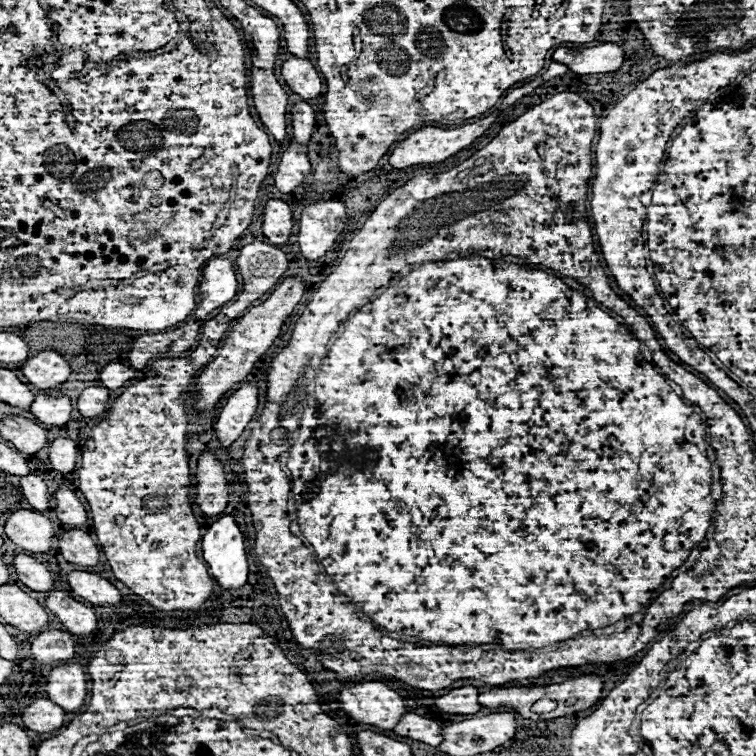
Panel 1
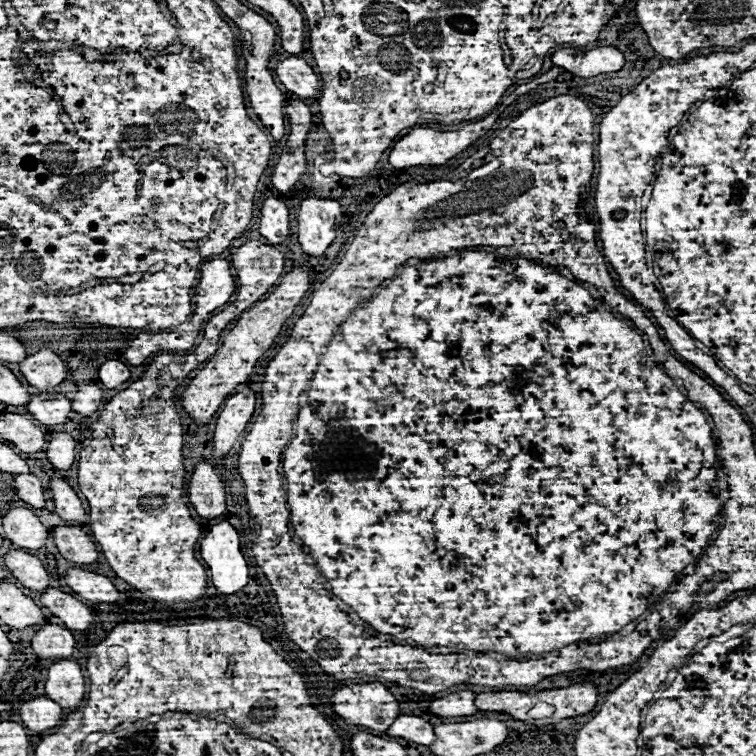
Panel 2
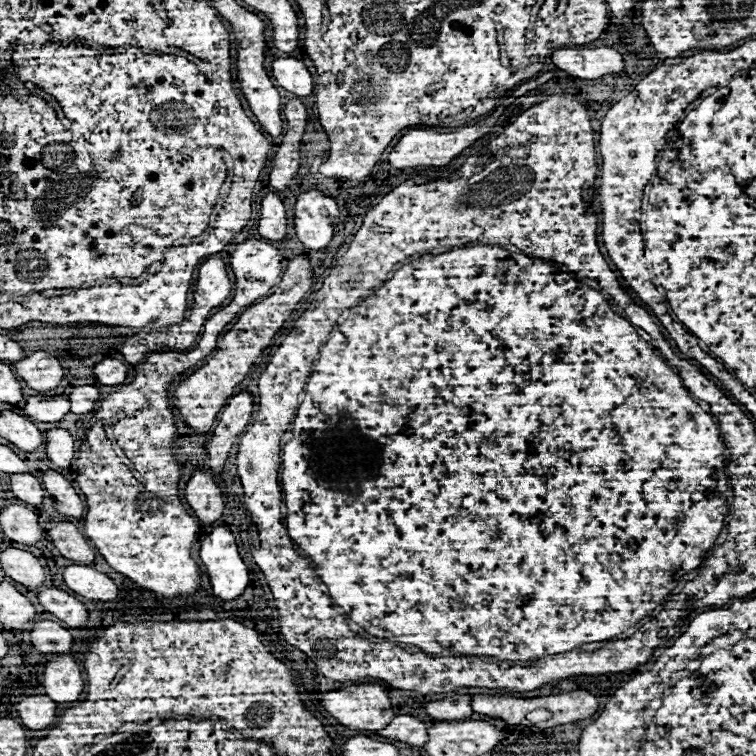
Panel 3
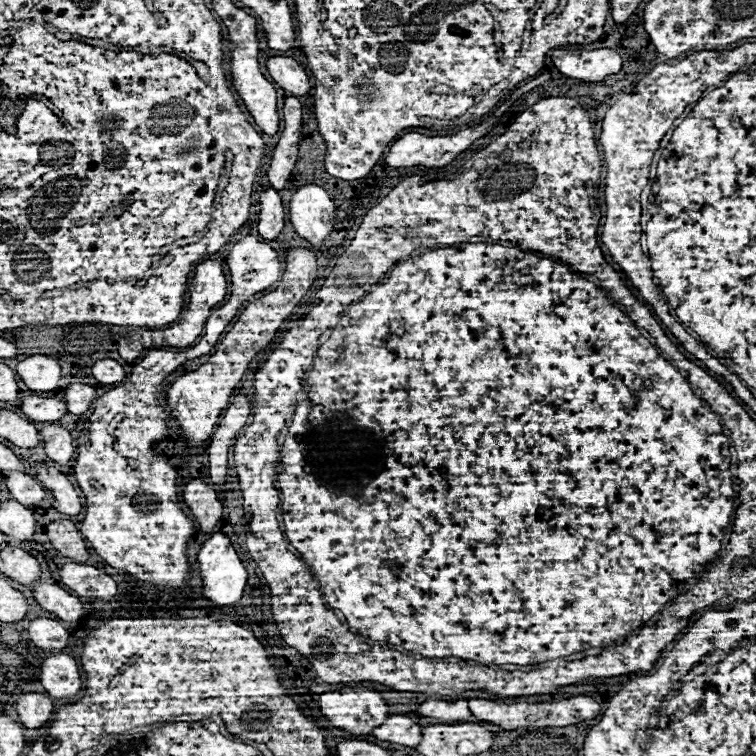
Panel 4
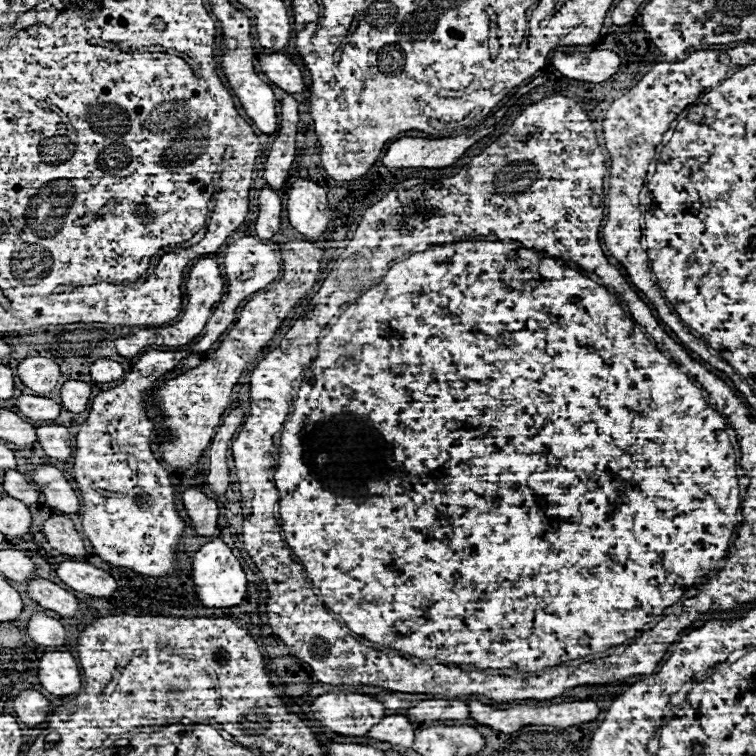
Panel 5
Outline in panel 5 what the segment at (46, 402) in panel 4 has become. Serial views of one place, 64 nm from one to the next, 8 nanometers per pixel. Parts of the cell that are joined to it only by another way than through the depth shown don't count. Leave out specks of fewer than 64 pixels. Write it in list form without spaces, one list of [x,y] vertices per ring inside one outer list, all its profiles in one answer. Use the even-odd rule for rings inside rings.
[[[20,394],[16,400],[16,408],[26,418],[40,420],[40,422],[56,420],[60,414],[60,404],[56,404],[50,398],[42,398],[42,396],[34,396],[34,394]]]

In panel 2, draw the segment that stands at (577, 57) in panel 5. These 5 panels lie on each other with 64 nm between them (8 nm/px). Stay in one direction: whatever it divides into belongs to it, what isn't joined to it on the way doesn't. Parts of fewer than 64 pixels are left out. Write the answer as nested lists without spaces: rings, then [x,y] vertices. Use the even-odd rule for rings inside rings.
[[[598,46],[592,50],[562,48],[552,54],[552,62],[574,76],[594,78],[600,74],[610,74],[610,72],[622,70],[624,56],[614,46]]]

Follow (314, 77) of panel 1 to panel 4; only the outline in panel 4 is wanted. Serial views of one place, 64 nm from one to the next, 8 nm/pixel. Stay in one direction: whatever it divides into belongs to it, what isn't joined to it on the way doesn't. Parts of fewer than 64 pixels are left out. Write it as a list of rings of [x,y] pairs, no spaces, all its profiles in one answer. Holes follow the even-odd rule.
[[[272,56],[266,60],[266,68],[268,68],[268,74],[272,76],[272,80],[282,90],[298,94],[298,96],[308,94],[308,90],[310,90],[308,76],[296,60],[286,58],[286,56]]]

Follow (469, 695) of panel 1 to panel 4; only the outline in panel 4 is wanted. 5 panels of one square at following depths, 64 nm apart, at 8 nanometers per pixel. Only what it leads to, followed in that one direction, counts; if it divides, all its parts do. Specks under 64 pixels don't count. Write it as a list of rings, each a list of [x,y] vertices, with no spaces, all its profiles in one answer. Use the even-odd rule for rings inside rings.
[[[426,700],[416,708],[418,716],[438,718],[438,720],[466,720],[470,716],[468,700]]]

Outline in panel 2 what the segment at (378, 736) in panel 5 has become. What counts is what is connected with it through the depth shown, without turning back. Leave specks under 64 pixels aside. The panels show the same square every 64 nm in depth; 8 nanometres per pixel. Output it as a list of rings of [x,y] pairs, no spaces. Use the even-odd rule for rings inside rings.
[[[400,714],[394,724],[386,730],[386,734],[392,738],[404,738],[420,746],[430,746],[436,740],[434,726],[428,720],[412,714]]]

